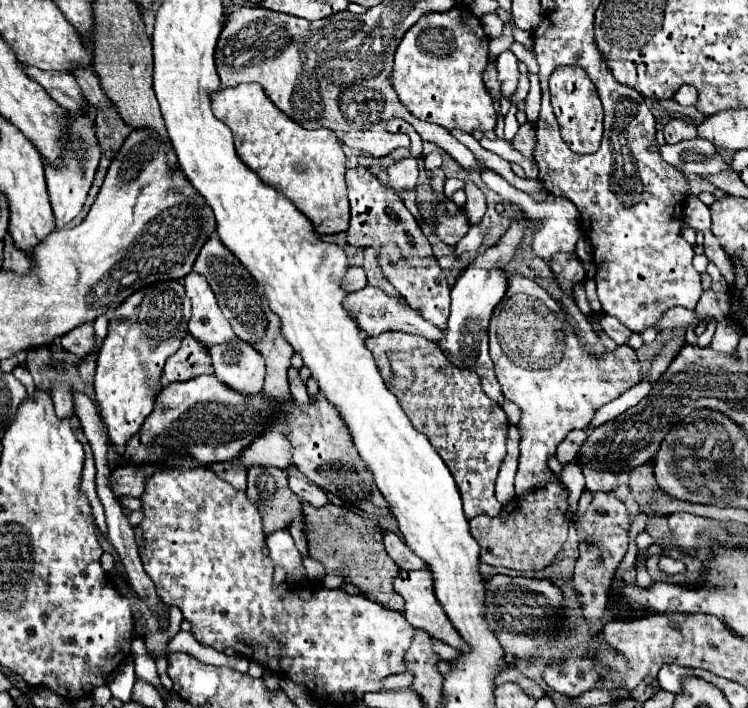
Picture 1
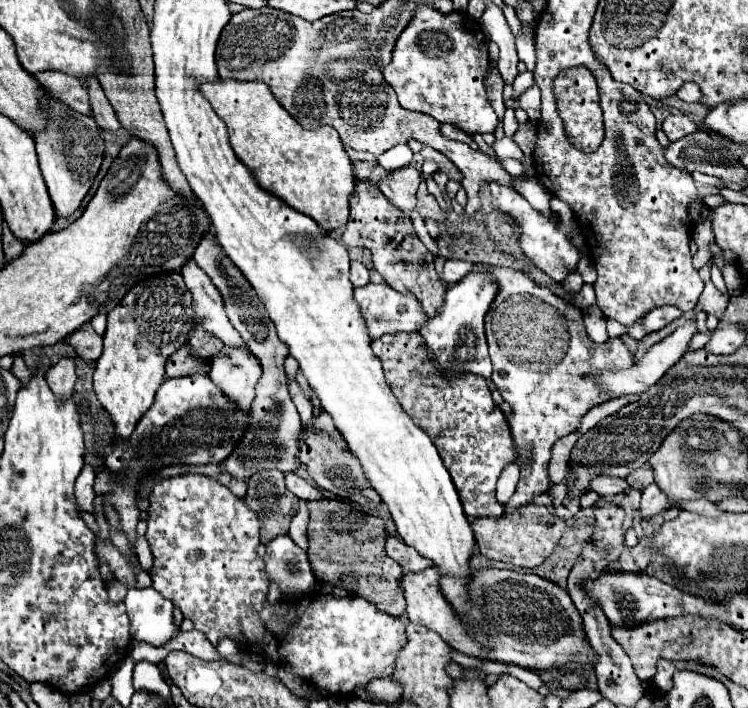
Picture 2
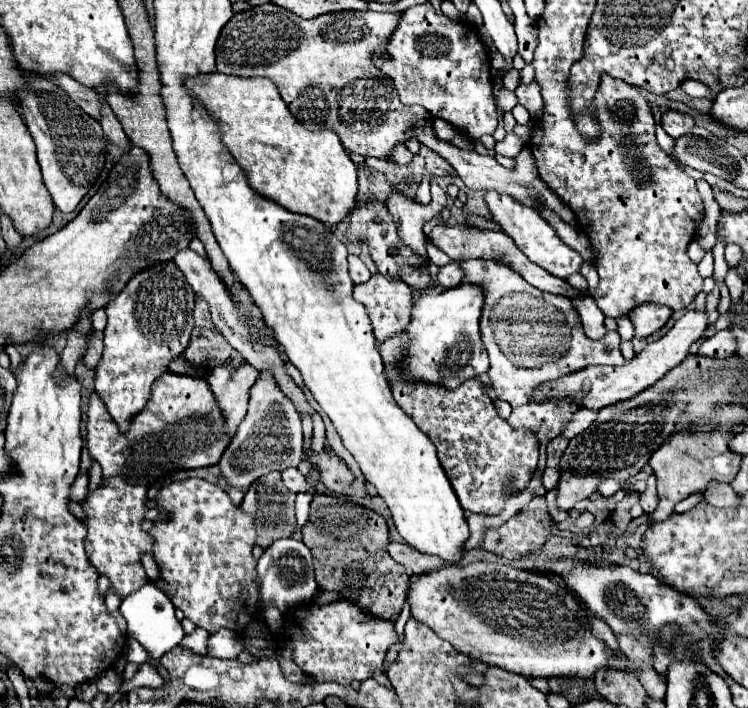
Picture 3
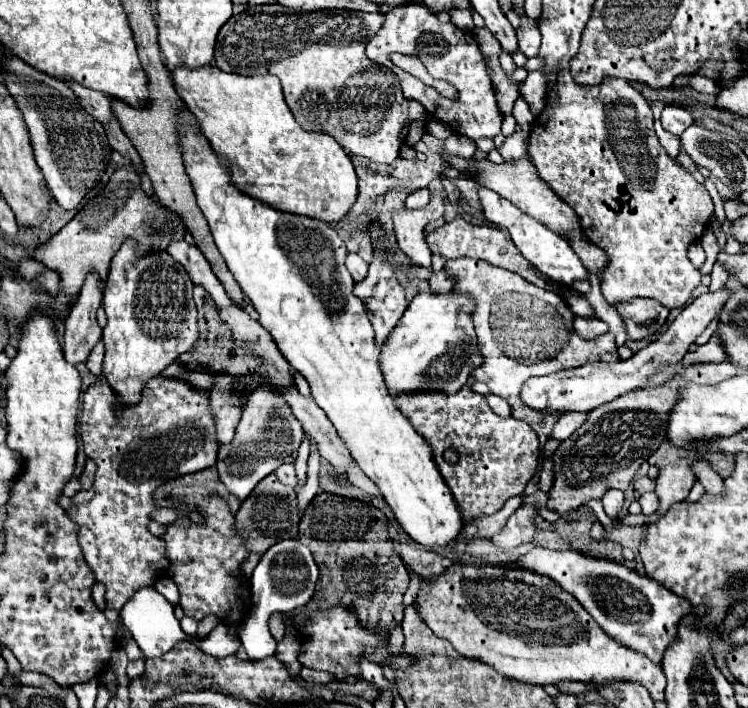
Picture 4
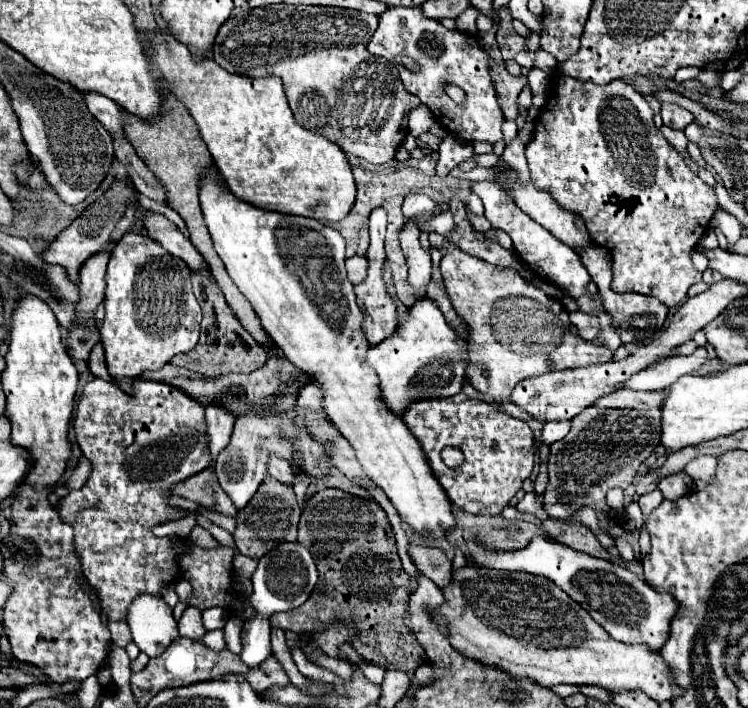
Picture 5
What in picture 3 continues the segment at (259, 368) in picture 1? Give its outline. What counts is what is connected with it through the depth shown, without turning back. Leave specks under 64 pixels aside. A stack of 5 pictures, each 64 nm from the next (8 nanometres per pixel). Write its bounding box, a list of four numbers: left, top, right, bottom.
[206,364,258,436]

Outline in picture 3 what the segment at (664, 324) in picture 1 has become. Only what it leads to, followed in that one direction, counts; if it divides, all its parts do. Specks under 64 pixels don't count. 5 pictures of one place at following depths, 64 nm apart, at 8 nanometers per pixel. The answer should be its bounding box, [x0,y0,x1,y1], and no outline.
[628,302,672,338]

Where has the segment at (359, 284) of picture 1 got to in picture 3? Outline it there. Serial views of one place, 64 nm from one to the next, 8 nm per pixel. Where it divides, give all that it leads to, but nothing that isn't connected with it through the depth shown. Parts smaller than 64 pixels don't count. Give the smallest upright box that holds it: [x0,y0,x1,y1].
[348,254,370,284]

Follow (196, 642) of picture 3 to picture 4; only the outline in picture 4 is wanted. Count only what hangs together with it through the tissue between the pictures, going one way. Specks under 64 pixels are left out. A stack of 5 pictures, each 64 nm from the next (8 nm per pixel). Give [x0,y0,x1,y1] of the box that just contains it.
[198,614,220,638]

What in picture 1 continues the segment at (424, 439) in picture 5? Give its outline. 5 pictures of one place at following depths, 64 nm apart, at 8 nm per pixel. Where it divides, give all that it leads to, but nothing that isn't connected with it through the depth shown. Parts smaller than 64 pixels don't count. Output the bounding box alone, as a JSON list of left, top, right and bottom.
[366,332,508,518]

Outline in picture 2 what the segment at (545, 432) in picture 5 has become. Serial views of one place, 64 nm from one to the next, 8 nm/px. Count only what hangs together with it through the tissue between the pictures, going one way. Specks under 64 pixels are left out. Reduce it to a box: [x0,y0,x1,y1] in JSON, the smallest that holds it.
[574,396,638,434]

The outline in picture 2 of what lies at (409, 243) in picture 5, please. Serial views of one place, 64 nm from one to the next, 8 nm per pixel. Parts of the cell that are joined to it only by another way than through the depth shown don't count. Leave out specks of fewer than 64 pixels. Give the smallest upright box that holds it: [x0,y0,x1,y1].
[380,168,420,220]

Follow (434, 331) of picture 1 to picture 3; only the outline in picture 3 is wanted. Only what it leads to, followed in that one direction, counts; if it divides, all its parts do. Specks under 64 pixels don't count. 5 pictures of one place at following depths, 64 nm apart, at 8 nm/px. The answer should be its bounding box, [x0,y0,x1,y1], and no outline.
[354,272,412,344]

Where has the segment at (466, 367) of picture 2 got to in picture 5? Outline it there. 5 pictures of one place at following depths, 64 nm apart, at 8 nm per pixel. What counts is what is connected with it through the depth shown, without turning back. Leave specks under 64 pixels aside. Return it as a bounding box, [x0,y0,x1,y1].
[366,298,468,416]

